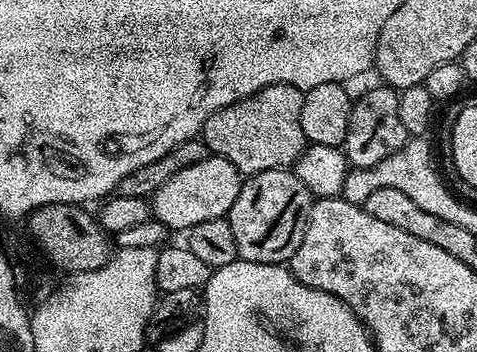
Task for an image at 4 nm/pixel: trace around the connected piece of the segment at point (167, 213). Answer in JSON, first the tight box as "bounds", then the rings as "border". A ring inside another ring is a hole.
{"bounds":[150,155,242,231],"border":[[[209,155],[202,163],[194,163],[194,167],[186,167],[186,171],[178,171],[174,179],[162,183],[158,191],[150,198],[150,213],[169,231],[186,231],[194,227],[194,223],[203,223],[206,219],[227,217],[230,207],[234,207],[234,199],[238,199],[238,191],[242,174],[236,170],[234,163],[226,159]]]}

